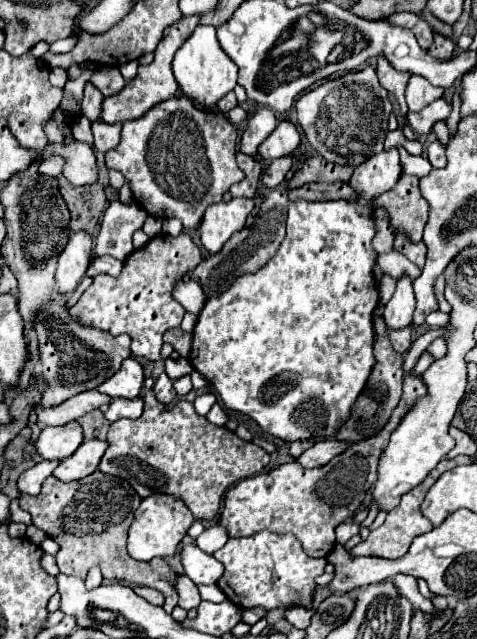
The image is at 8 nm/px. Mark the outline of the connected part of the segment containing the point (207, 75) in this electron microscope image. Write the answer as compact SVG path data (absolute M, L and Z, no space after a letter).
M199 25L173 59L173 73L181 91L201 109L215 109L217 101L233 91L233 87L237 85L237 71L237 65L229 61L229 55L219 47L215 27Z

